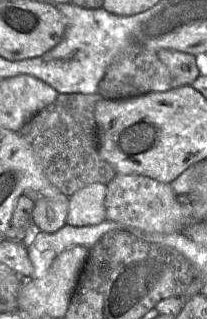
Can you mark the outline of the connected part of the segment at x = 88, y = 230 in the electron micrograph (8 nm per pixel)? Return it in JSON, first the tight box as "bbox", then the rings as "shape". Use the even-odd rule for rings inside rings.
{"bbox":[27,220,130,278],"shape":[[[105,220],[98,225],[84,227],[65,224],[54,233],[46,233],[36,228],[34,240],[27,247],[29,258],[34,267],[32,278],[44,277],[54,258],[66,249],[76,245],[90,249],[106,233],[115,230],[127,231],[130,228],[110,220]]]}

